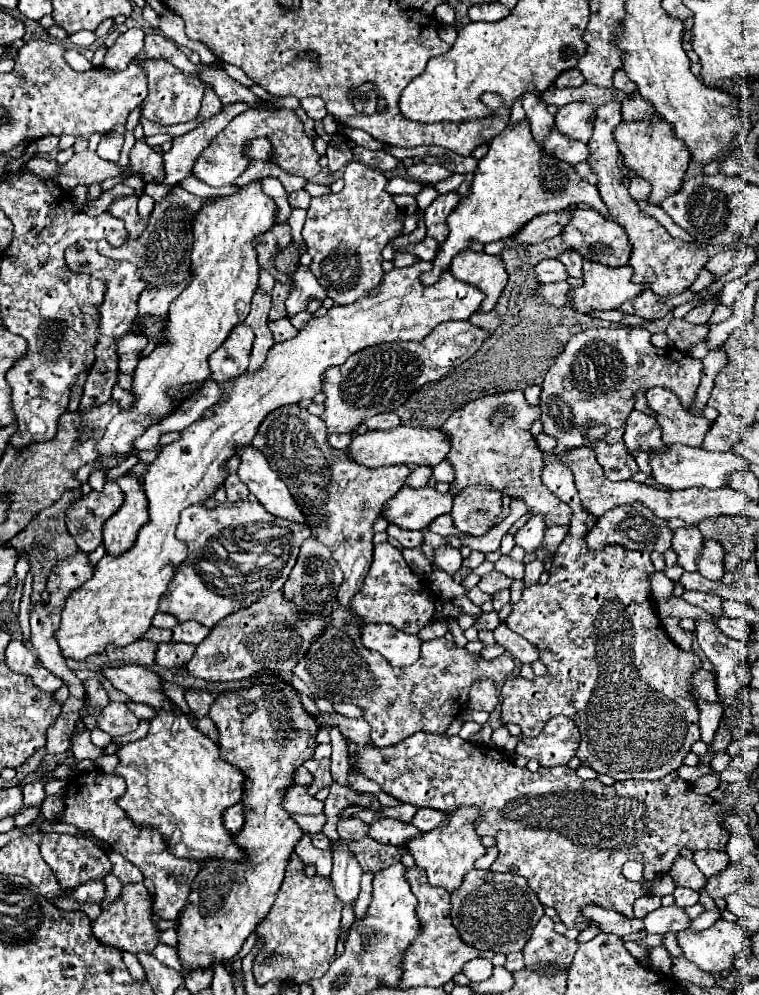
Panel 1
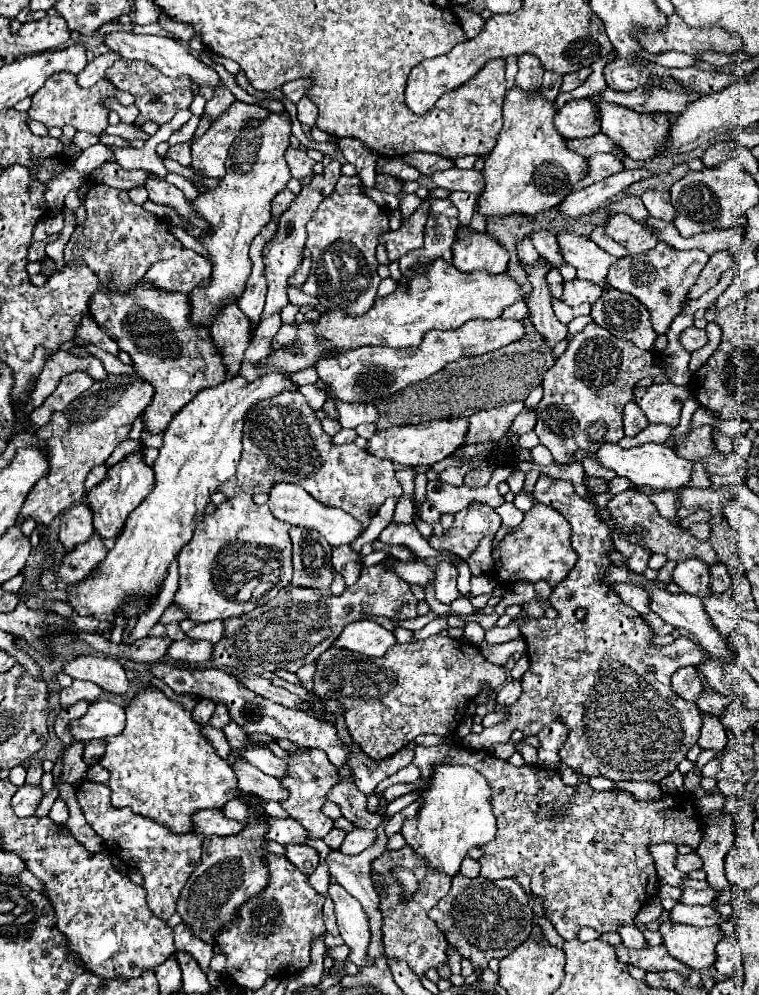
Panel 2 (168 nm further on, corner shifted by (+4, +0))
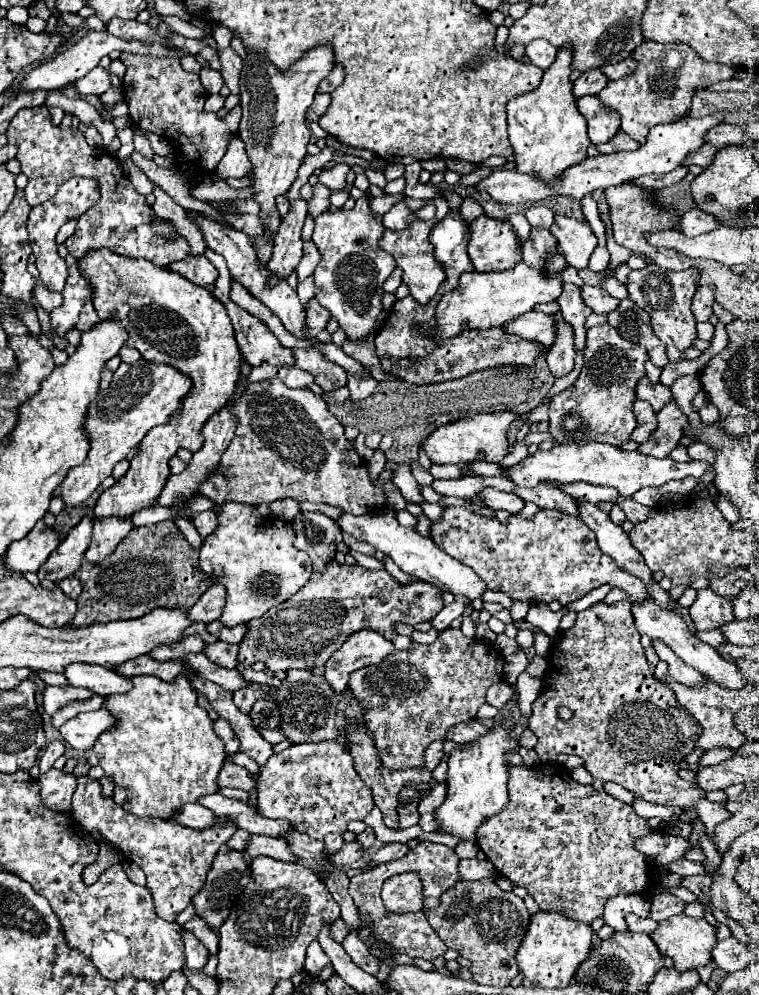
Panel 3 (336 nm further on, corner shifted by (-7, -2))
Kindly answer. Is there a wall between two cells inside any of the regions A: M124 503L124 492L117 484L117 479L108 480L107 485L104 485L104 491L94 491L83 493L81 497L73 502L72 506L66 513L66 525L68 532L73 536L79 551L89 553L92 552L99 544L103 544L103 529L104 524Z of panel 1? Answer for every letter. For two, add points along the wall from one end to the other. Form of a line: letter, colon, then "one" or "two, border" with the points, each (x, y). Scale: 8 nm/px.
A: one

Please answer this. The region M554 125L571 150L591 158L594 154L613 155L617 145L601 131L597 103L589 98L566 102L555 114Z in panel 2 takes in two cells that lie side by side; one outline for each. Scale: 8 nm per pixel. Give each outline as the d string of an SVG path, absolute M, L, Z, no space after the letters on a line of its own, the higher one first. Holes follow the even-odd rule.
M589 98L570 100L556 112L554 125L566 141L595 136L601 131L598 105Z
M600 131L595 136L586 137L584 139L576 139L567 141L567 145L571 150L583 156L584 159L591 158L594 154L605 153L613 155L617 150L617 145Z

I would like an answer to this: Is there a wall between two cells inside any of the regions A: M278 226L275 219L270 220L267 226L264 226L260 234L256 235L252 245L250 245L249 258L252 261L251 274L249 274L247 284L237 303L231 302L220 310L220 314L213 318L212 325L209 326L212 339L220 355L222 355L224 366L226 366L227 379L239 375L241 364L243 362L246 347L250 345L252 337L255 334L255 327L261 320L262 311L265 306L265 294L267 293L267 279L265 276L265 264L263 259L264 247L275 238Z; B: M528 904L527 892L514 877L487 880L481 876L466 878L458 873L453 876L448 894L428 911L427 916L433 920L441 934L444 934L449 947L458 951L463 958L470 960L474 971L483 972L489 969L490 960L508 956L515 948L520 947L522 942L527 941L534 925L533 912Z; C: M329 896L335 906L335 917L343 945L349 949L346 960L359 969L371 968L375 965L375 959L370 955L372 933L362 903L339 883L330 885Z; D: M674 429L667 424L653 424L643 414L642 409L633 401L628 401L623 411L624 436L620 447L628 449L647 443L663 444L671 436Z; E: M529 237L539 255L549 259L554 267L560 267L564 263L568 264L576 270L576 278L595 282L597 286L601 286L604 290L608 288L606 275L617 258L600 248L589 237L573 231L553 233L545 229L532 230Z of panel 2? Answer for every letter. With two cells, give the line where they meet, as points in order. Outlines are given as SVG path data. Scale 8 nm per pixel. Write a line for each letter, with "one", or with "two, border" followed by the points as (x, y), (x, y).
A: two, border (237, 303), (236, 305), (239, 309), (255, 326)
B: one
C: one
D: two, border (651, 423), (632, 436), (624, 435)
E: two, border (555, 233), (558, 253), (565, 262)

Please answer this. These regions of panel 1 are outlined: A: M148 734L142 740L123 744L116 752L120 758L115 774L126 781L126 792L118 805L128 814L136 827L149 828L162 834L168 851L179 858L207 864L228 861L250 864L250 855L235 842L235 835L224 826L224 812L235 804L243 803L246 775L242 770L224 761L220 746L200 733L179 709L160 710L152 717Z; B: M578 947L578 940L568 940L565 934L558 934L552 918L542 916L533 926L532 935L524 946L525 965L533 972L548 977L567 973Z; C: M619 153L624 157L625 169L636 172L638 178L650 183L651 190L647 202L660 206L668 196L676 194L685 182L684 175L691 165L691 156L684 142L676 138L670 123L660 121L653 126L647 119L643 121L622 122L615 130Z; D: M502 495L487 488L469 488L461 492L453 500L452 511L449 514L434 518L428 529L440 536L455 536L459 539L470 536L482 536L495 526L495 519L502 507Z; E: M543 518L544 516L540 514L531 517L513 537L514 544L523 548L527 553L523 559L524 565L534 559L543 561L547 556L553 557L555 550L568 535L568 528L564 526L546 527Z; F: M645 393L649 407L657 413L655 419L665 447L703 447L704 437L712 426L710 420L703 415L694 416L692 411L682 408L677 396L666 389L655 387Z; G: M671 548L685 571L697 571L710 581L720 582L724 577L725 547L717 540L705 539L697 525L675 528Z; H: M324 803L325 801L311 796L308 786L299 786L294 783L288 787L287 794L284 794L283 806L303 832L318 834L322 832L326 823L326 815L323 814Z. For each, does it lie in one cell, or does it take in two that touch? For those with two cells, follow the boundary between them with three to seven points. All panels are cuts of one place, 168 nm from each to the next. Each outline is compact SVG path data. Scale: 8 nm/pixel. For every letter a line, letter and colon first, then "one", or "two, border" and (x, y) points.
A: one
B: one
C: one
D: two, border (449, 512), (455, 524), (462, 531), (469, 534)
E: two, border (546, 527), (541, 543), (532, 552), (527, 553)
F: one
G: two, border (705, 539), (701, 543), (695, 557), (696, 570)
H: two, border (322, 814), (307, 814), (292, 815)

